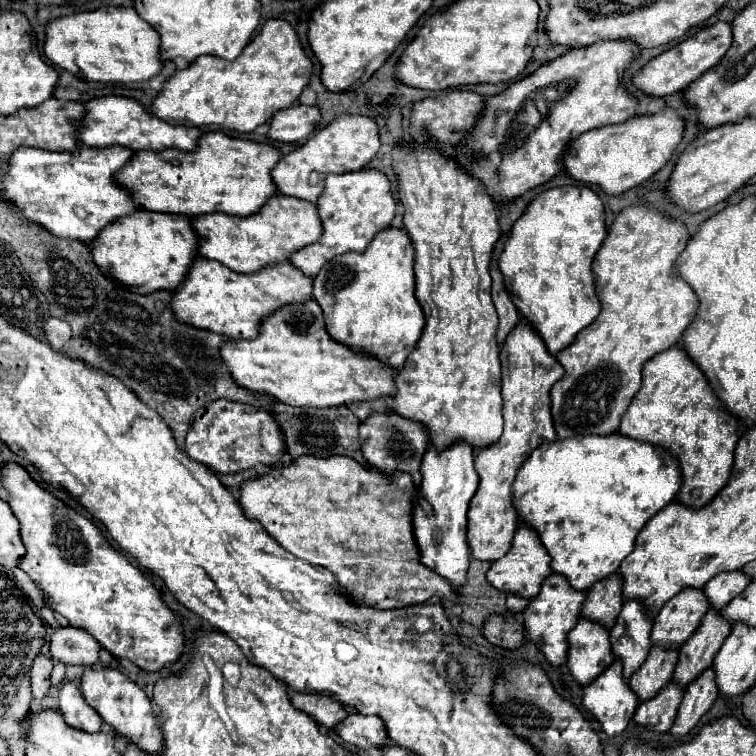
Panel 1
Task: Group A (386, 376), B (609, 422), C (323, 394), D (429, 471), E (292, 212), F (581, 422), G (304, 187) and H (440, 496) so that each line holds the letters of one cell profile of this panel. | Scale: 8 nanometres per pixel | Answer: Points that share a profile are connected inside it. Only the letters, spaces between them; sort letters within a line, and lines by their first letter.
A C
B F
D H
E
G

